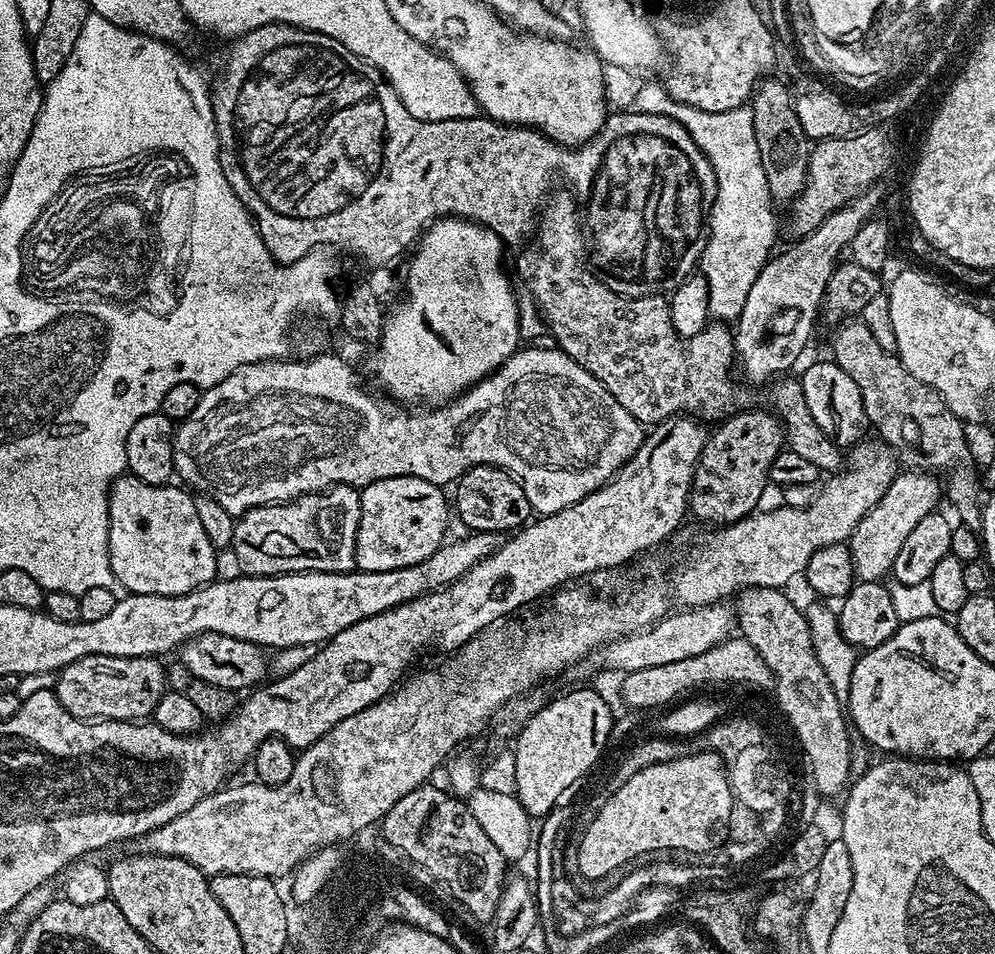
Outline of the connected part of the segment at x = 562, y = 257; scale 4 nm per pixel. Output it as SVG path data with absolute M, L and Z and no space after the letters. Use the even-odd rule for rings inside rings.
M571 195L568 196L560 196L557 200L549 199L547 203L543 205L534 233L534 240L540 243L540 248L530 249L520 260L520 272L528 279L526 290L537 300L537 306L540 309L541 315L544 317L547 331L550 333L550 336L552 332L553 338L556 339L553 340L555 347L565 352L574 362L578 362L578 366L585 368L594 378L601 380L606 386L606 390L610 390L610 394L613 398L618 402L622 402L622 406L626 406L626 410L630 410L630 414L634 414L634 418L645 426L655 426L662 420L670 420L681 414L691 414L693 417L699 418L704 422L709 422L708 420L721 422L728 419L729 416L745 411L745 409L749 407L747 392L749 389L745 387L739 379L736 381L735 378L732 377L732 364L734 368L734 361L737 359L736 341L734 339L733 329L729 327L727 323L712 322L698 334L694 334L693 336L680 336L674 330L674 323L671 322L669 301L665 299L663 295L657 294L654 296L631 297L627 294L621 294L615 287L612 287L613 289L607 288L607 286L588 269L588 264L584 261L584 248L586 252L586 232L582 227L581 217L578 215L577 201L573 199Z

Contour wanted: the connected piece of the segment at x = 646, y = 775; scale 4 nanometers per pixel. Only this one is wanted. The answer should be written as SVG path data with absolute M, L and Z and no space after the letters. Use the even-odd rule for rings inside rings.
M709 751L638 770L602 806L598 818L581 831L578 870L586 880L598 881L639 861L643 852L664 854L667 848L673 848L676 852L706 853L706 842L720 840L728 824L728 784L722 782L727 772L724 759Z

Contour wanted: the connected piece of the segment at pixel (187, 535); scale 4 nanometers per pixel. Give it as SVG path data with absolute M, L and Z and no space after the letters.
M125 474L112 481L112 488L108 492L108 557L110 558L110 566L114 570L114 578L118 578L118 582L122 582L122 586L126 586L128 593L133 596L138 594L181 596L187 592L193 592L195 588L203 588L204 585L217 579L216 556L218 556L218 550L212 545L210 538L206 538L206 530L202 530L202 522L198 518L196 501L191 495L187 496L189 493L183 487L180 487L181 489L172 487L168 484L147 484L136 476Z

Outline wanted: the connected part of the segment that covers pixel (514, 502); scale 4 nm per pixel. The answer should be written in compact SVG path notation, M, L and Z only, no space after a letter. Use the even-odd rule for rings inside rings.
M489 464L474 466L466 475L455 481L456 500L454 496L454 512L460 515L465 529L474 532L515 533L529 523L533 515L530 502L526 498L526 490L505 470Z

